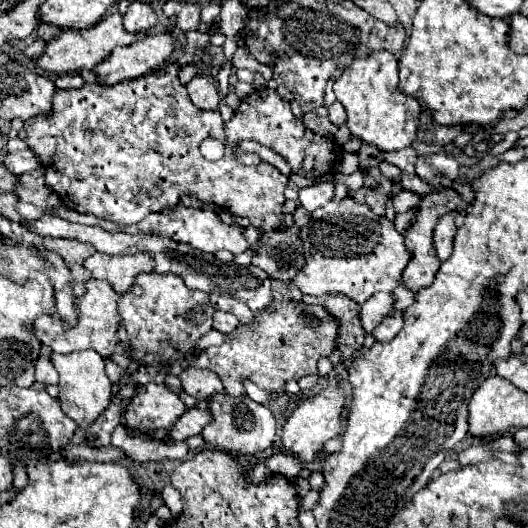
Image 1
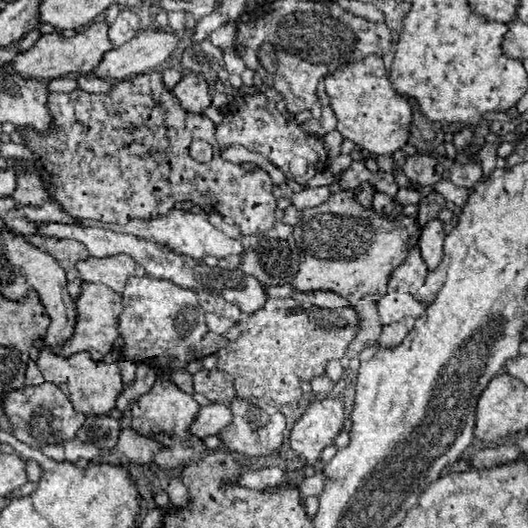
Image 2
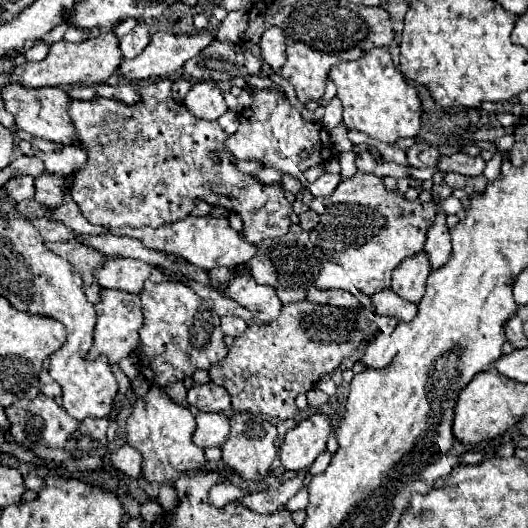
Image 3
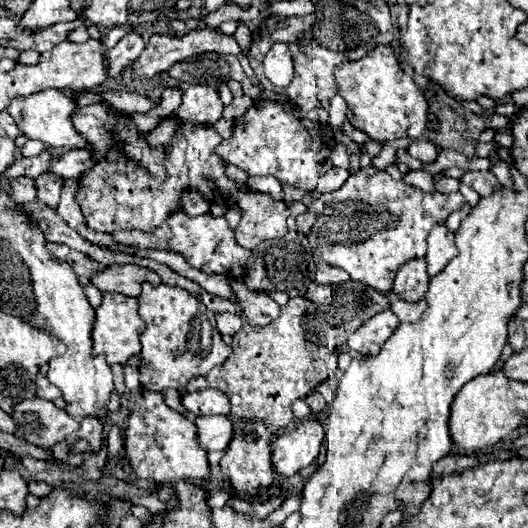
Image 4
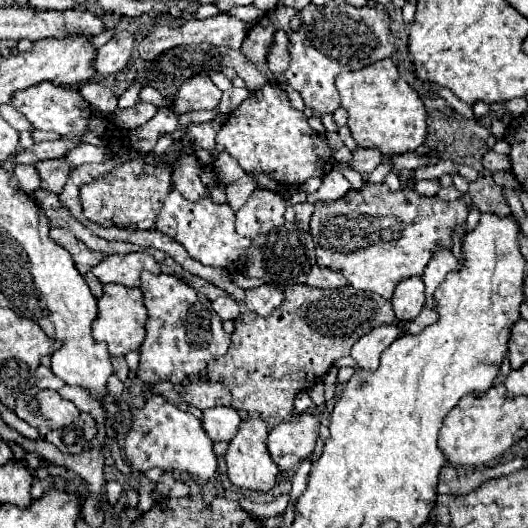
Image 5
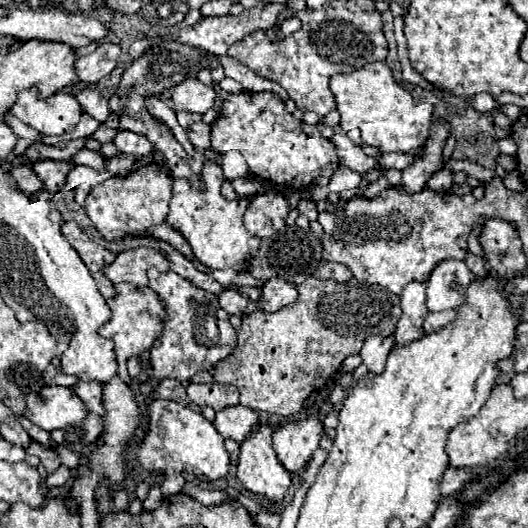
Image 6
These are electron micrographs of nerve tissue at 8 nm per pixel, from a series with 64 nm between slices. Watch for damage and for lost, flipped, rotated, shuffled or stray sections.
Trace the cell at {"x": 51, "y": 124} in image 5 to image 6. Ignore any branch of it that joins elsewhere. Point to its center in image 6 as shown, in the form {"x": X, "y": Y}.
{"x": 59, "y": 114}

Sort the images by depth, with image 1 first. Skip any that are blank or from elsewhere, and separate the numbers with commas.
1, 2, 3, 4, 5, 6

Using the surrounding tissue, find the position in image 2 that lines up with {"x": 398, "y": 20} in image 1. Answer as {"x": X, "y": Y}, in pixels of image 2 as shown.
{"x": 388, "y": 22}

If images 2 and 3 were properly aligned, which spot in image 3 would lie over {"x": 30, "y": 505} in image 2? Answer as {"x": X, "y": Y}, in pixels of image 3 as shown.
{"x": 24, "y": 515}

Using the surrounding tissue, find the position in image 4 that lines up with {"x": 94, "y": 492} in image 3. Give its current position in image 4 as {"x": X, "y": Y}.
{"x": 91, "y": 494}

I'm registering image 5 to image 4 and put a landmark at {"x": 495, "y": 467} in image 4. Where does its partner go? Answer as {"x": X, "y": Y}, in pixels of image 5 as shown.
{"x": 496, "y": 477}

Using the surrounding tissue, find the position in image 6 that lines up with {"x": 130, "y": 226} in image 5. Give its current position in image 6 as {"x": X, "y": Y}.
{"x": 137, "y": 224}

